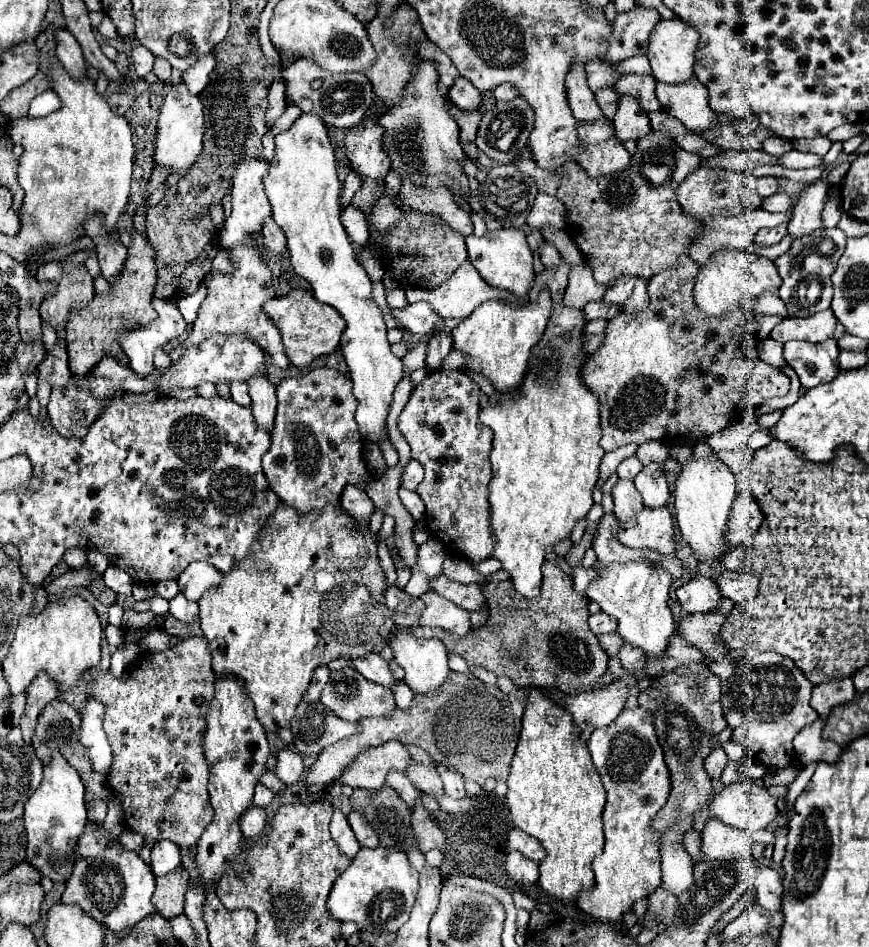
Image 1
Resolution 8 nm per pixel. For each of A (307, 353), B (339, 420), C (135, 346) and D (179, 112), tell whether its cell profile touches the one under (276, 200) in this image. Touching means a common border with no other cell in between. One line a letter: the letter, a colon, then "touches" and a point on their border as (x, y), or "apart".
A: touches (335, 309)
B: touches (356, 401)
C: apart
D: apart

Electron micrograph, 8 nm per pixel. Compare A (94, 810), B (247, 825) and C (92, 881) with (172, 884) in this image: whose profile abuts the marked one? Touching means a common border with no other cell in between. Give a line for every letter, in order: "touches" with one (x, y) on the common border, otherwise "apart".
A: apart
B: apart
C: touches (152, 895)

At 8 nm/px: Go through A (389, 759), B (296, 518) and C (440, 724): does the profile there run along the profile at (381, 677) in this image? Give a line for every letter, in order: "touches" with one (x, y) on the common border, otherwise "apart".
A: apart
B: touches (361, 656)
C: apart

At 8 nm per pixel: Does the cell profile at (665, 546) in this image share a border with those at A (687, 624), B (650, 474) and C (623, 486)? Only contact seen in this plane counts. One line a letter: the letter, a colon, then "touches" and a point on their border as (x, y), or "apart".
A: apart
B: touches (654, 507)
C: touches (633, 516)

